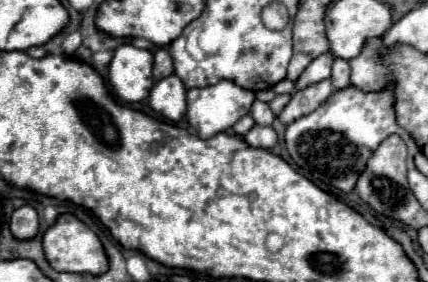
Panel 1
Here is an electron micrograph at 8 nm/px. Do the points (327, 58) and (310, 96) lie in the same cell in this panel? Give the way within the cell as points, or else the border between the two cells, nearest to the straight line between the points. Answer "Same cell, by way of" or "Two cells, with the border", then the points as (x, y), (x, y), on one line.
Two cells, with the border (298, 90), (304, 89), (306, 86), (312, 85), (313, 83), (319, 83), (319, 81), (324, 81), (325, 79), (330, 78)

